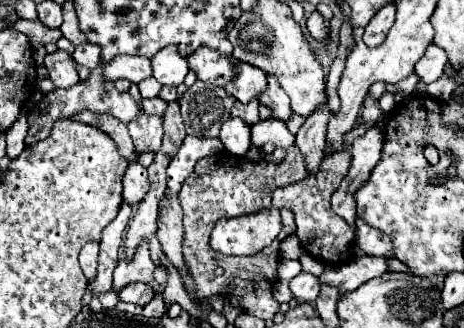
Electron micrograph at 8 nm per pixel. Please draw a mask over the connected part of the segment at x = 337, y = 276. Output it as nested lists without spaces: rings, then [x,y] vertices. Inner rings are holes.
[[[362,256],[348,264],[326,268],[318,280],[320,284],[334,286],[340,290],[340,294],[344,294],[344,292],[356,290],[360,284],[376,276],[382,276],[384,272],[388,272],[388,264],[384,256]]]

